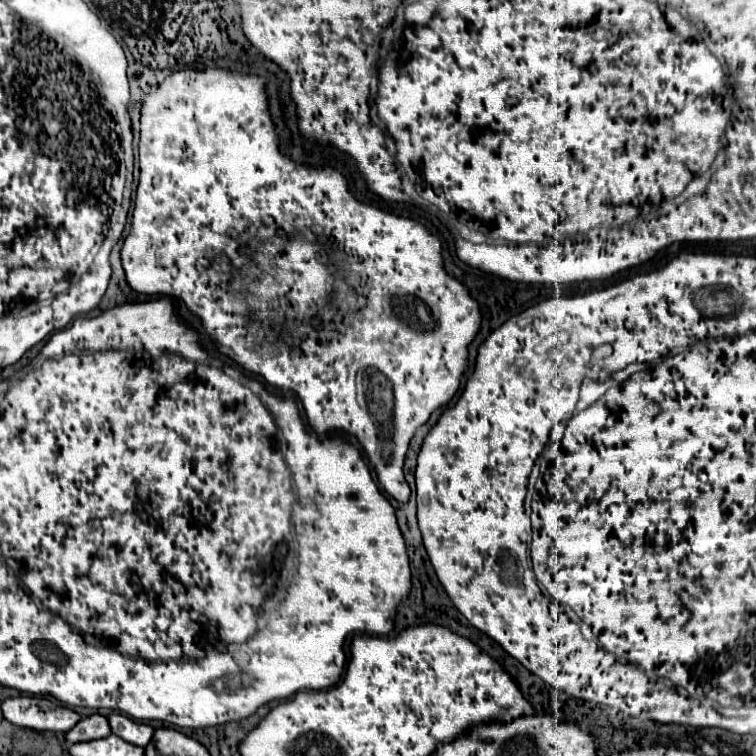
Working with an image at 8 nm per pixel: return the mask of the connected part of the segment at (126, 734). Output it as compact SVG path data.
M111 714L107 716L111 732L117 734L119 738L123 738L129 744L135 746L147 746L151 736L153 736L153 728L147 726L145 722L137 722L125 714Z

